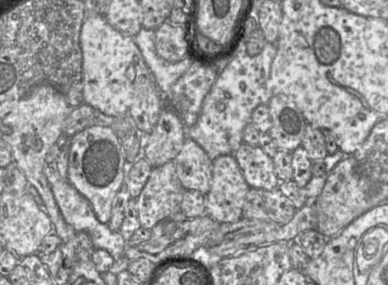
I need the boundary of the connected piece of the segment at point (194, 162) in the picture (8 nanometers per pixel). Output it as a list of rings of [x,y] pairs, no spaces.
[[[187,137],[174,161],[183,189],[195,190],[207,195],[210,190],[213,167],[213,161],[207,153]]]

